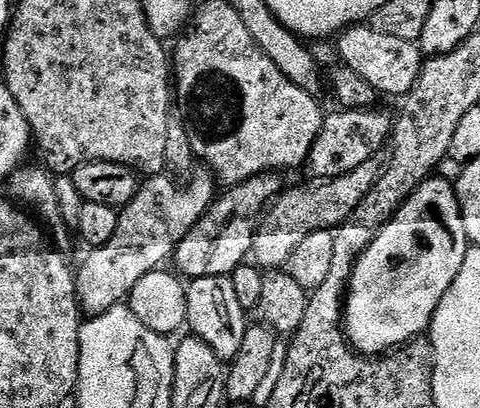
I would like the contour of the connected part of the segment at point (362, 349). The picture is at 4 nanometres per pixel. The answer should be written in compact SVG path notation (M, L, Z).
M428 178L420 184L415 192L409 197L403 205L389 218L388 222L384 224L381 228L377 229L375 236L372 237L372 242L369 244L368 248L365 249L363 253L357 258L356 264L352 270L352 276L349 278L346 299L343 302L343 323L342 331L347 339L348 344L360 353L362 356L379 356L381 353L386 353L394 348L398 348L401 345L407 344L408 341L412 341L416 337L423 337L425 333L429 331L430 325L432 323L432 315L434 310L438 306L438 302L442 300L446 294L446 290L450 288L452 282L458 270L460 269L460 261L462 259L461 249L456 249L456 240L454 237L448 233L448 228L439 220L438 217L432 213L432 199L435 198L439 192L449 191L450 184L444 180L432 180L433 178Z

